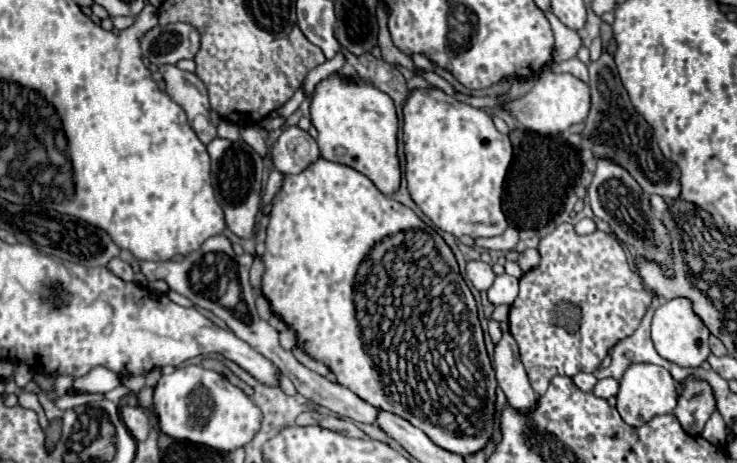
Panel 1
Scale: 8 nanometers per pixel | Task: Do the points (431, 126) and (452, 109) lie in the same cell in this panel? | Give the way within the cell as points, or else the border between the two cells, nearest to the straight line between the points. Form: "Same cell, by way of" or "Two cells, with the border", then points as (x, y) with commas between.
Same cell, by way of (436, 132), (447, 134)

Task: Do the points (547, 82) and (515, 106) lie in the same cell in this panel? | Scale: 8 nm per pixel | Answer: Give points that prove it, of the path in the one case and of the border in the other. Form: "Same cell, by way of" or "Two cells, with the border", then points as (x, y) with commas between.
Same cell, by way of (536, 100)

